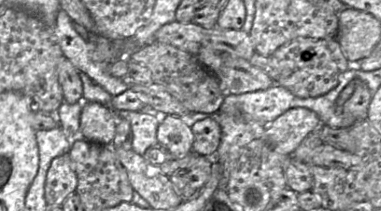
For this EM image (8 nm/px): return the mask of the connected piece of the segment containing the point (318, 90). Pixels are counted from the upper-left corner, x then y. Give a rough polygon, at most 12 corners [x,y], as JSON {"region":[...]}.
{"region":[[336,37],[278,47],[275,84],[300,98],[333,89],[349,68]]}

